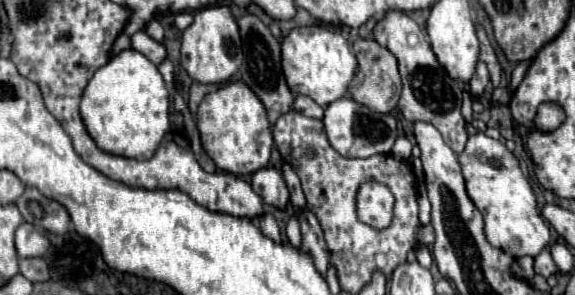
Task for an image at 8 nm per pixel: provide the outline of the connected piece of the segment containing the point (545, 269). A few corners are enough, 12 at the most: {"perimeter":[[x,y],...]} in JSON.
{"perimeter":[[549,249],[535,257],[535,273],[549,277],[557,271]]}

